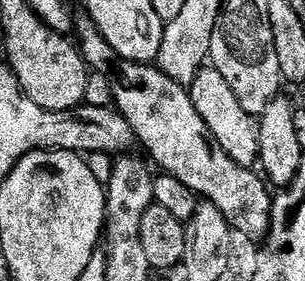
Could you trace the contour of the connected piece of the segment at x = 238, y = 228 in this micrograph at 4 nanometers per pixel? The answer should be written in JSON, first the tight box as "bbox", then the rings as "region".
{"bbox":[76,16,273,240],"region":[[[89,16],[76,21],[78,51],[86,60],[87,70],[105,75],[111,84],[115,108],[128,119],[137,142],[151,153],[161,172],[180,180],[209,204],[216,206],[231,230],[252,240],[265,240],[270,231],[273,194],[267,182],[255,171],[229,159],[216,142],[204,119],[196,111],[189,90],[164,75],[158,66],[124,60],[112,50]]]}

